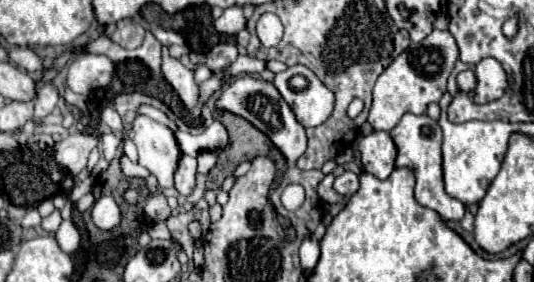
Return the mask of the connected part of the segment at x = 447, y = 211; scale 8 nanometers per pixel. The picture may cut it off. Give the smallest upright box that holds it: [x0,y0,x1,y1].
[389,114,465,222]

